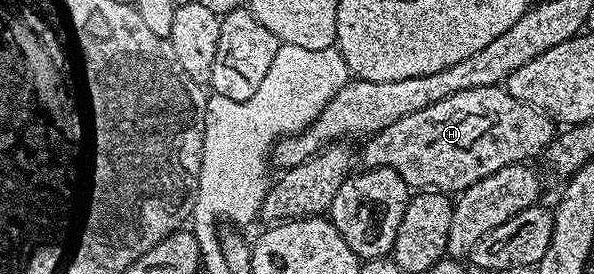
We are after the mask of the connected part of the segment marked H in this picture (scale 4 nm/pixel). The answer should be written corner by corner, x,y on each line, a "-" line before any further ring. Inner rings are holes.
488,86
487,88
471,88
467,92
455,92
455,96
447,96
443,100
439,100
439,104
431,104
427,108
419,108
415,112
411,112
407,116
403,116
399,120
395,120
395,124
391,124
387,128
383,128
378,134
372,135
364,143
365,147
361,150
361,166
372,168
375,166
390,166
395,172
399,172
399,176
403,176
403,180
417,192
440,192
450,196
456,196
462,190
466,190
471,184
475,184
479,180
483,180
489,174
499,172
499,168
507,168
518,164
528,163
529,158
544,155
546,148
551,145
555,137
554,119
545,114
542,110
536,110
531,104
527,104
523,100
519,100
515,96
511,96
509,91
501,86

